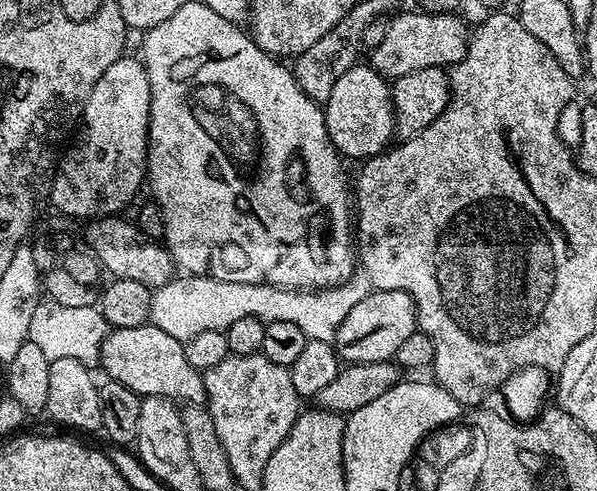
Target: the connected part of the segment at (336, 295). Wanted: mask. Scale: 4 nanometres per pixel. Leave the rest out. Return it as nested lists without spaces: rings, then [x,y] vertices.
[[[186,273],[181,277],[170,279],[151,294],[149,322],[183,341],[205,331],[225,332],[226,327],[232,325],[232,321],[240,321],[240,317],[256,317],[265,324],[292,321],[292,325],[304,329],[307,339],[333,343],[340,321],[344,321],[352,305],[368,293],[361,282],[358,284],[355,281],[339,283],[336,287],[295,289],[273,287],[271,283],[220,281],[210,275]]]

